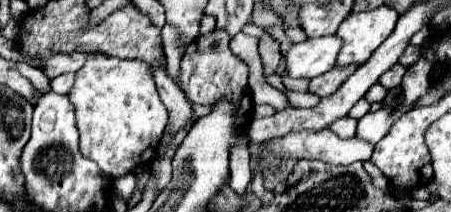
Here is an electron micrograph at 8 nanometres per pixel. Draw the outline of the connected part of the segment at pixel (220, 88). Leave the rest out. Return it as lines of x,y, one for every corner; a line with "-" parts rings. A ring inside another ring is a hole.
214,29
206,35
198,35
186,49
182,63
180,63
180,81
184,85
184,91
188,95
190,101
194,103
214,103
218,97
228,97
230,101
236,103
238,107
238,115
242,119
252,119
252,97
246,85
248,79
248,65
236,57
230,47
230,35
222,29
-
216,43
216,49
212,49
210,45

